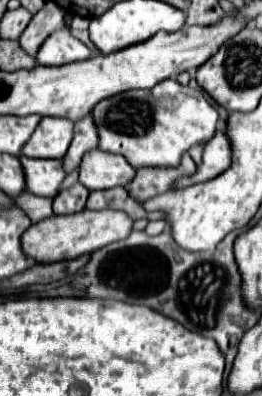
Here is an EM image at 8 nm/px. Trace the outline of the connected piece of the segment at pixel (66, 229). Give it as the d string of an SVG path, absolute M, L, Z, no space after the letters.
M83 210L69 216L55 216L45 218L33 224L21 238L23 252L33 256L37 262L59 262L59 260L73 260L81 254L91 254L111 242L127 238L133 230L133 218L121 214L121 210Z

